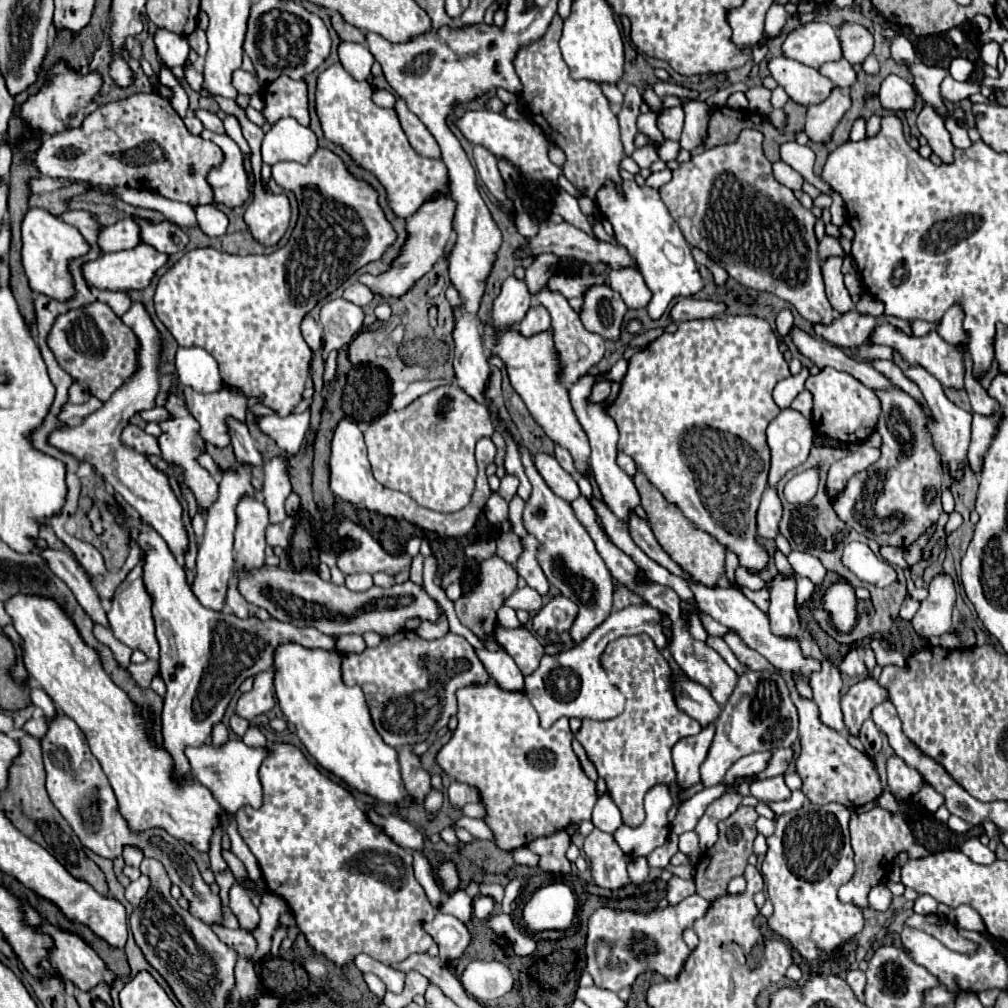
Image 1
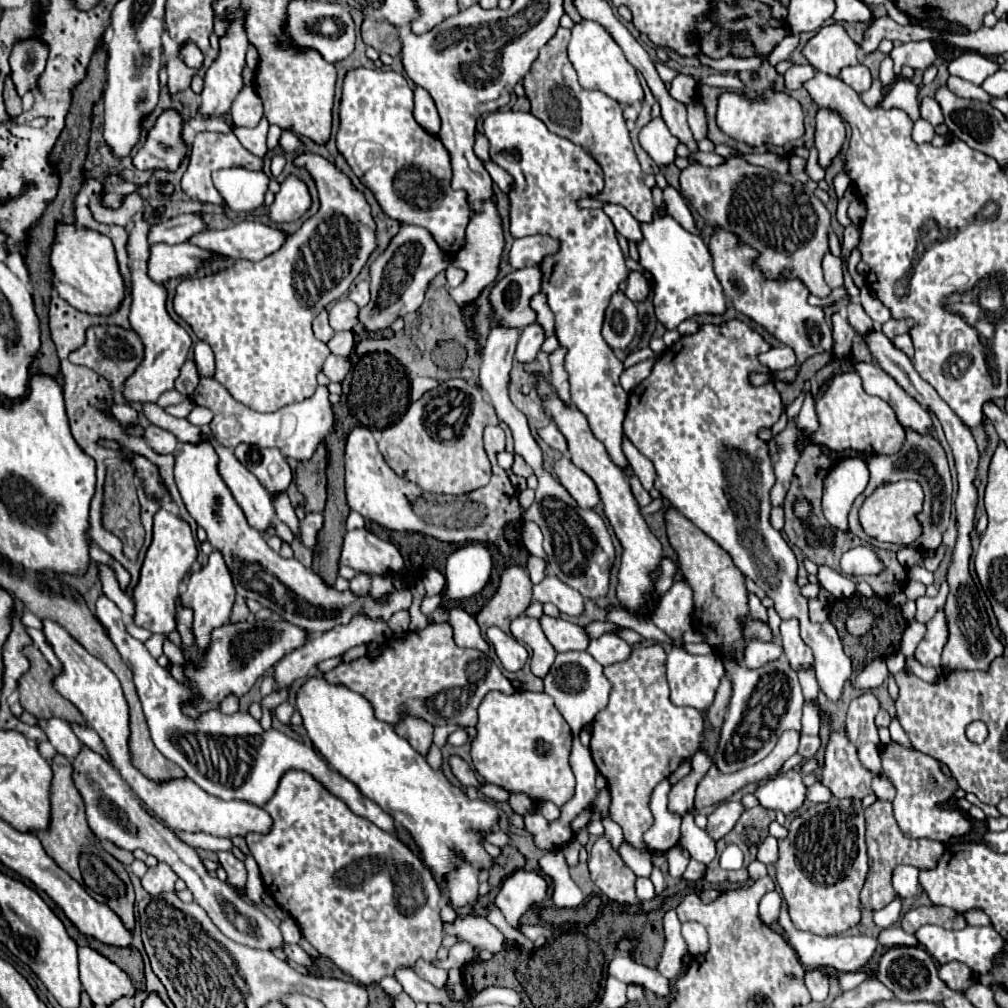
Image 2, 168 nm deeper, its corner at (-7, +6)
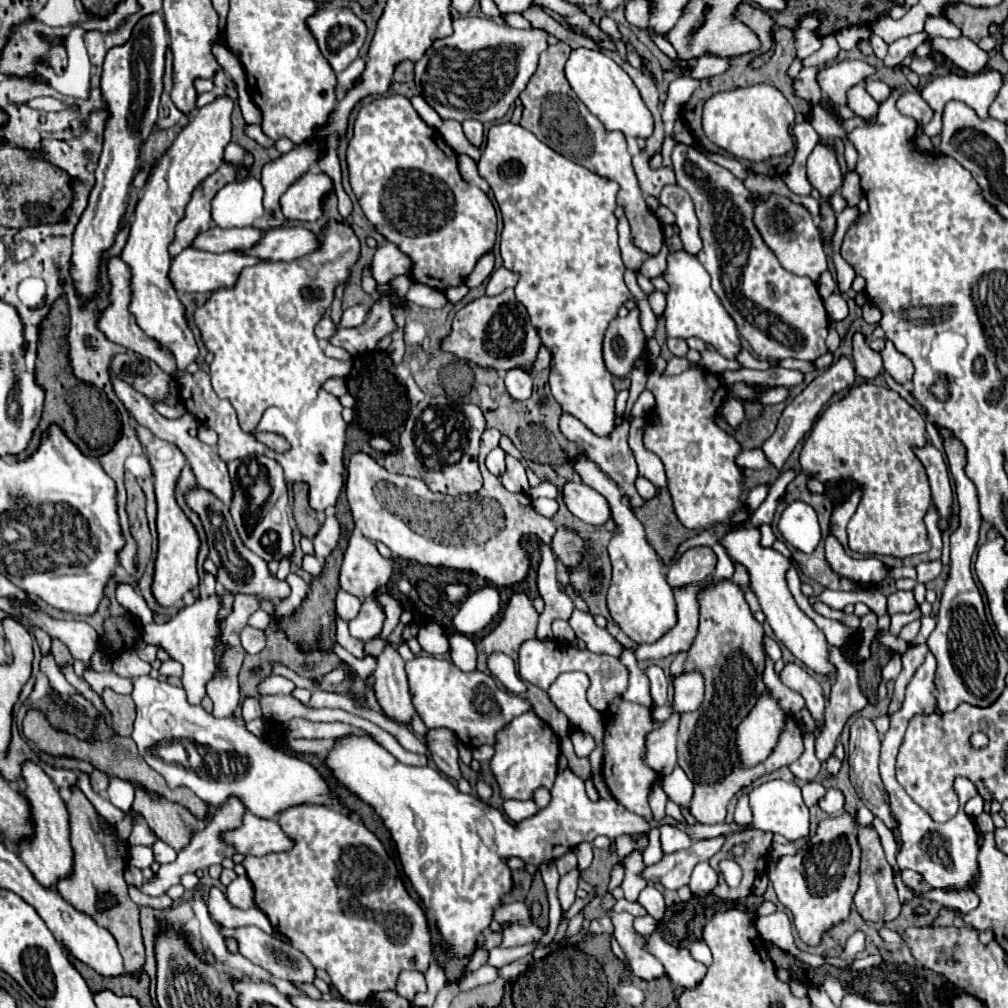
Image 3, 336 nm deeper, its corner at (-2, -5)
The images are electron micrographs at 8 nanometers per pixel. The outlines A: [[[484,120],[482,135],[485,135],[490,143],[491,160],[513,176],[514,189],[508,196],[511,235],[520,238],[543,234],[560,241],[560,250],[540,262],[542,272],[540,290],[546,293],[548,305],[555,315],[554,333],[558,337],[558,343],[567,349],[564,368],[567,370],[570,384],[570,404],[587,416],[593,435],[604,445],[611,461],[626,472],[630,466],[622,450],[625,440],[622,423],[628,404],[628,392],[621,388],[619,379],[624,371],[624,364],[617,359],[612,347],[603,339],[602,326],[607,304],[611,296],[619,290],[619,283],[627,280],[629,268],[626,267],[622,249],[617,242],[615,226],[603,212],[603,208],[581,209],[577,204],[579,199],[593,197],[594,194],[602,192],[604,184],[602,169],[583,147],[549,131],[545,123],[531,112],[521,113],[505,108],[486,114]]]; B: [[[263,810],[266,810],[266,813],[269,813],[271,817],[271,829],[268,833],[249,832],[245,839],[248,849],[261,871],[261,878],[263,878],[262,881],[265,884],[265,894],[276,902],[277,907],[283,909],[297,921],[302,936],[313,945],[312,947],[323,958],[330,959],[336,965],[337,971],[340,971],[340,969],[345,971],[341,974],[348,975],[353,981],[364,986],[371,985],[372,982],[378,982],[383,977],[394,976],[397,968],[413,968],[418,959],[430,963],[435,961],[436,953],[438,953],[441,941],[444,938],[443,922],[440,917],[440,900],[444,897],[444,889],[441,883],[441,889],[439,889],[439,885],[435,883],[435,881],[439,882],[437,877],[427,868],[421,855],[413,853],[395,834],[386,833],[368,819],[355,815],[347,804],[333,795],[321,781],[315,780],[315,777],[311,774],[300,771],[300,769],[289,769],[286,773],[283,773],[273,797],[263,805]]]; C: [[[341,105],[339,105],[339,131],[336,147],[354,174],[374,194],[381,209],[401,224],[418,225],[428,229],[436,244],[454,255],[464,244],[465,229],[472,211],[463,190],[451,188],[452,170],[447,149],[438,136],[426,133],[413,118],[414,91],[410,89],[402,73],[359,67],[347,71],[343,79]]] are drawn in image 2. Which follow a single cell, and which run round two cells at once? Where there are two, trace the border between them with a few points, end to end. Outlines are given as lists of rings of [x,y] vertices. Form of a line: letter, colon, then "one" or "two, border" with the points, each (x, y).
A: one
B: one
C: one

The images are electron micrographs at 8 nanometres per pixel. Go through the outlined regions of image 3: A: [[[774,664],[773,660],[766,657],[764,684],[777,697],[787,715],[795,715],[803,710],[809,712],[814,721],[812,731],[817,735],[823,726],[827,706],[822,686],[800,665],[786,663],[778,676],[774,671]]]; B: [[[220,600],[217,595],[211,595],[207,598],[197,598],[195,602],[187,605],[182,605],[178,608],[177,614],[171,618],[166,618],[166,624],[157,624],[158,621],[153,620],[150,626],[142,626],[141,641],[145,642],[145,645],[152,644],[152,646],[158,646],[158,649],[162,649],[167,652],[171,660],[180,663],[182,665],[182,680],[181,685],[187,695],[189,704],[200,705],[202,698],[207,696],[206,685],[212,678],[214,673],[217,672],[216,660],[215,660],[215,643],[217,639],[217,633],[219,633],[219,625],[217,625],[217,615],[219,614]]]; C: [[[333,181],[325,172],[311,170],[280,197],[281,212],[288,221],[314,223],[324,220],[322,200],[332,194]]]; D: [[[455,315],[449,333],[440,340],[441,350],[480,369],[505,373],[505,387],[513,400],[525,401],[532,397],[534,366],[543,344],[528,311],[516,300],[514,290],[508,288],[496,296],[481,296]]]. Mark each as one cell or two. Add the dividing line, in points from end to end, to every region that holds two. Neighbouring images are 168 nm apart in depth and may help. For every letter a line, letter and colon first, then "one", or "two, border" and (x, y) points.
A: two, border (779, 676), (779, 679), (784, 684), (801, 696), (804, 701), (804, 709)
B: one
C: one
D: two, border (504, 372), (513, 367), (520, 367), (533, 373)

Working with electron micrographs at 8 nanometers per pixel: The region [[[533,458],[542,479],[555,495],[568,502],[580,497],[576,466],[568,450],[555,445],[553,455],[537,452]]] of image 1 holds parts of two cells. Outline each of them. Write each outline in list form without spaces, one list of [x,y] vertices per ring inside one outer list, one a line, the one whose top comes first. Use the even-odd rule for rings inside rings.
[[[555,445],[553,457],[556,461],[560,463],[563,469],[570,473],[570,475],[577,477],[576,466],[574,465],[572,455],[569,454],[568,450],[560,447],[560,445]]]
[[[537,452],[533,456],[536,468],[545,483],[554,491],[555,495],[571,502],[580,497],[577,478],[567,473],[553,455]]]

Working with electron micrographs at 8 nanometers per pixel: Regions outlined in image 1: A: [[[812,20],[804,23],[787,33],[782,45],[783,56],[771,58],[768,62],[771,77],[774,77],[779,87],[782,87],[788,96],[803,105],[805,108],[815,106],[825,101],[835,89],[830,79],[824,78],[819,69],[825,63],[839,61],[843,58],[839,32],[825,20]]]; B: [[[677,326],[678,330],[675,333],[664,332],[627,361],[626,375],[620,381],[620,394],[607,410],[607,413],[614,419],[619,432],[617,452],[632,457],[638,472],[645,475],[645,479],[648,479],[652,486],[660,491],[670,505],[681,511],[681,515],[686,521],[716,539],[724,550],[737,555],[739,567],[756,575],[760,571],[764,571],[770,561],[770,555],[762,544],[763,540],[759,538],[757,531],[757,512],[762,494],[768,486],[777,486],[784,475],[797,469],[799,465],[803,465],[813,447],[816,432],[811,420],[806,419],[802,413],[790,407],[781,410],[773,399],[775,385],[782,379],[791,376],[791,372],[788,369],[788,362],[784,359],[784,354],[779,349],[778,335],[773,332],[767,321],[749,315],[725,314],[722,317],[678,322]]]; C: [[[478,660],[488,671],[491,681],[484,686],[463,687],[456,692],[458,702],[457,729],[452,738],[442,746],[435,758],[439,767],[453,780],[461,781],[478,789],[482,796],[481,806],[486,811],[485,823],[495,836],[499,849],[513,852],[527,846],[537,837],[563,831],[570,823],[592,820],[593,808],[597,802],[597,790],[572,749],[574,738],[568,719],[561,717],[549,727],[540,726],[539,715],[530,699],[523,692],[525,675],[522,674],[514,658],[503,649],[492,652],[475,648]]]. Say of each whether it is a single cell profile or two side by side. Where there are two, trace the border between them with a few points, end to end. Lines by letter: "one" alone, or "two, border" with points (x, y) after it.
A: two, border (783, 56), (793, 58), (818, 70)
B: two, border (780, 409), (764, 431), (770, 458), (767, 476), (767, 483), (769, 485)
C: two, border (491, 680), (505, 690), (520, 690), (522, 692)

